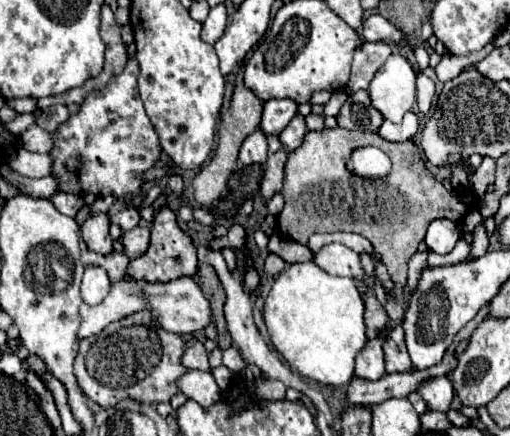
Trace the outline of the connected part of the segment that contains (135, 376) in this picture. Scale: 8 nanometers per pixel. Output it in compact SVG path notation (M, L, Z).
M141 310L109 324L95 336L83 338L75 360L75 376L81 390L105 410L127 398L139 404L169 402L179 394L177 380L187 372L181 364L185 346L183 336L163 330L153 322L151 310Z

